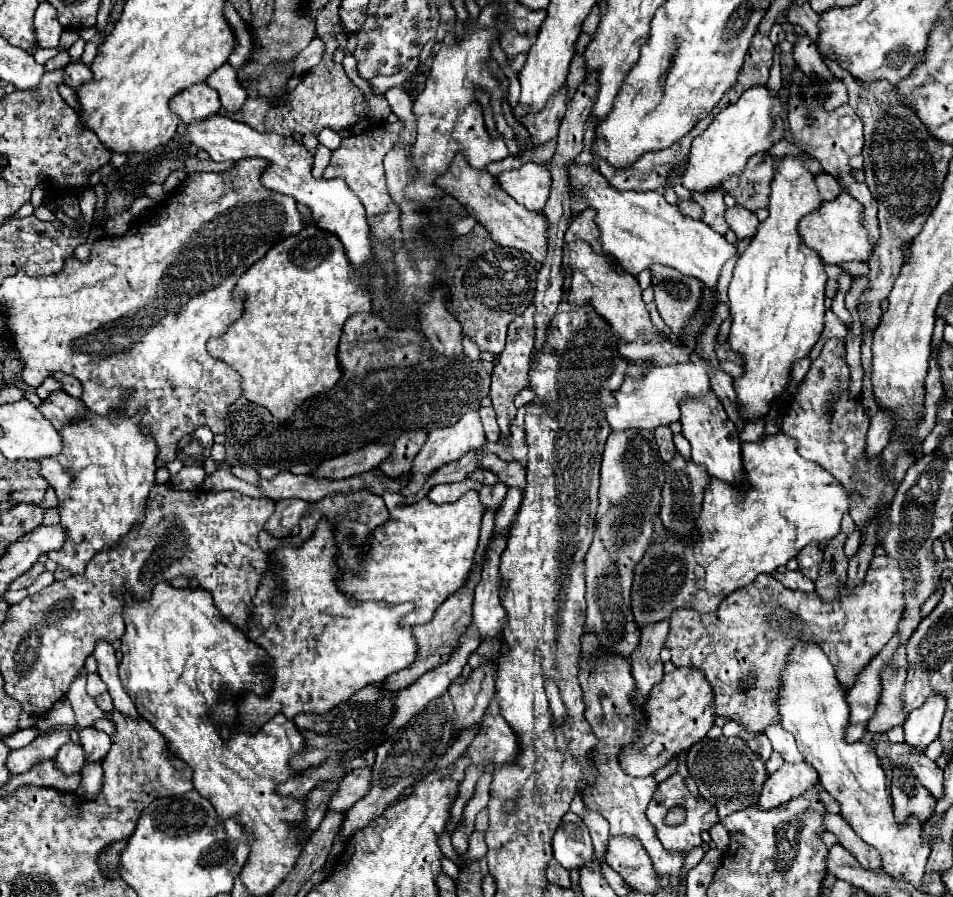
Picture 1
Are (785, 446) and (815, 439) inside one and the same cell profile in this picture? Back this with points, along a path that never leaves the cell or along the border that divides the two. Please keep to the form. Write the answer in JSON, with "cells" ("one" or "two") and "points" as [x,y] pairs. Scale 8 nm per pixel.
{"cells":"two","points":[[781,431],[796,440],[797,453],[801,457],[804,457],[807,461],[813,461],[813,463],[817,463],[817,465],[829,471],[843,487]]}

